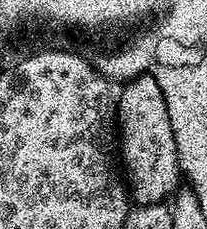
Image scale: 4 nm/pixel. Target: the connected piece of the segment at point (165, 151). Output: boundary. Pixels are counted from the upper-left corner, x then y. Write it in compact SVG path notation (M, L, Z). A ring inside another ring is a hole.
M149 74L136 75L135 78L126 80L122 87L123 92L120 95L118 92L117 95L117 147L121 152L121 167L125 172L130 198L141 207L166 204L181 186L181 172L177 141L173 137L173 125L169 121L169 109L165 105L165 93L161 93L161 85L157 85L155 78Z

